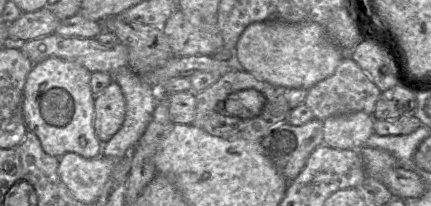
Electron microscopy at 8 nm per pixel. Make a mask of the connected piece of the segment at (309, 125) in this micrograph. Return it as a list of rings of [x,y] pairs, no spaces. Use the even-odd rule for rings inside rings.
[[[313,118],[301,126],[281,123],[260,142],[268,159],[292,182],[312,151],[323,143],[323,120]]]

